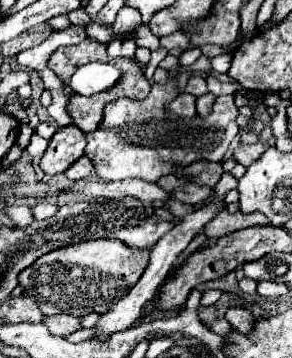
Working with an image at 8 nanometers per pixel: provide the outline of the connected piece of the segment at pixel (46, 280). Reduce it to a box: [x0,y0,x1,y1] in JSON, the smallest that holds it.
[18,239,146,317]

